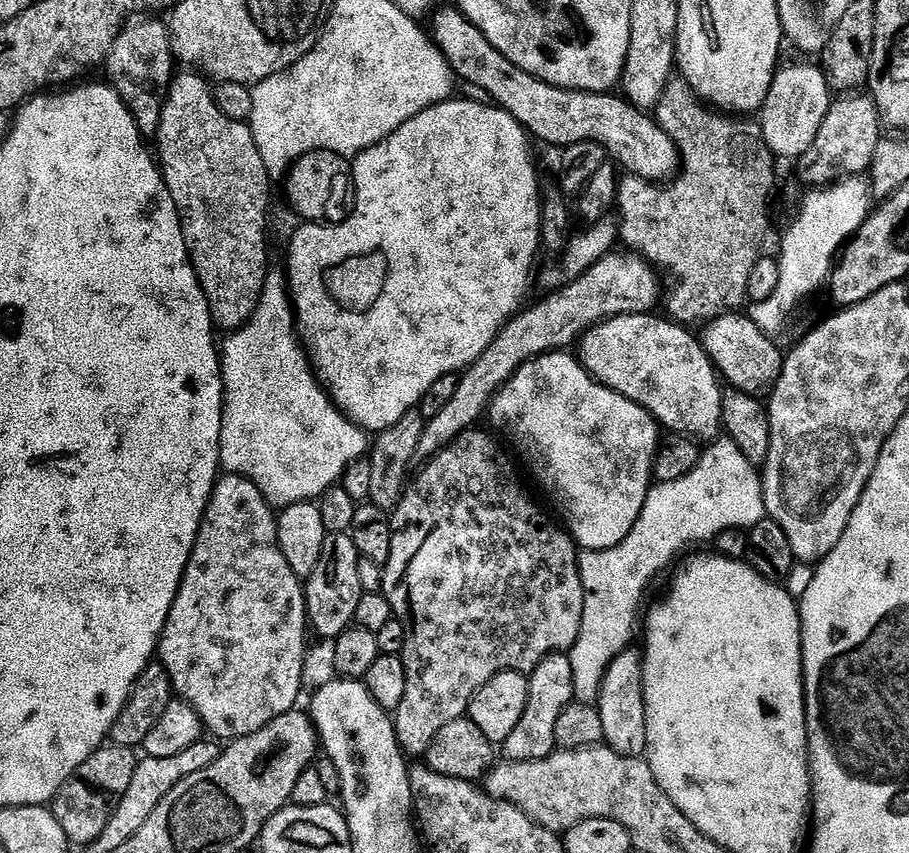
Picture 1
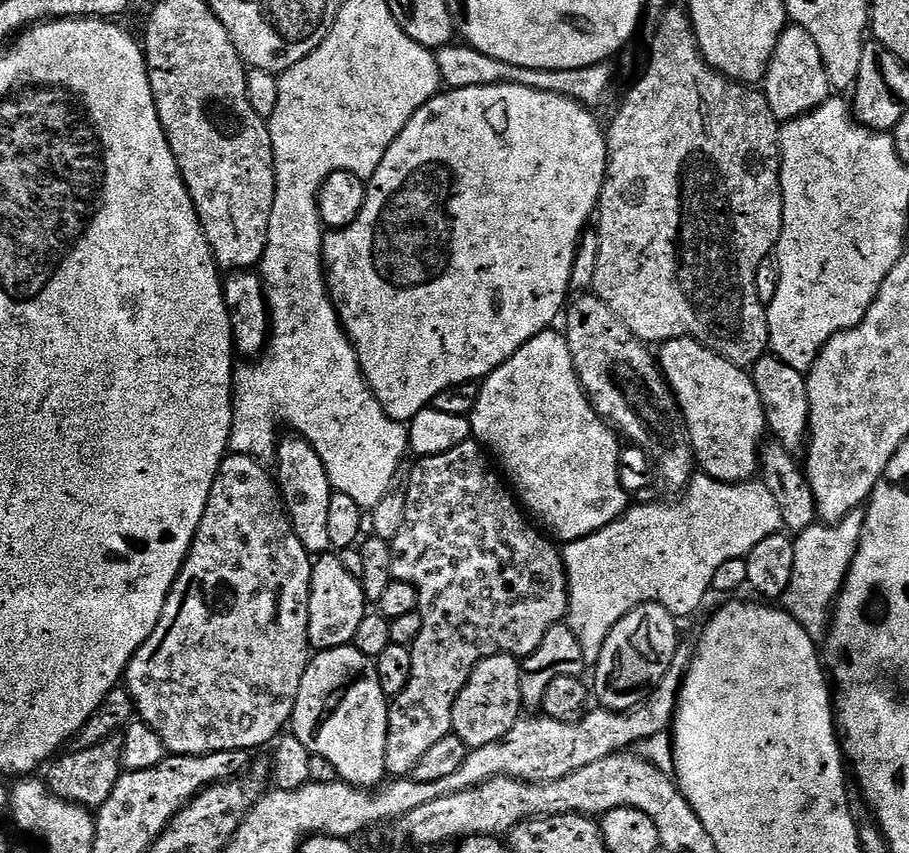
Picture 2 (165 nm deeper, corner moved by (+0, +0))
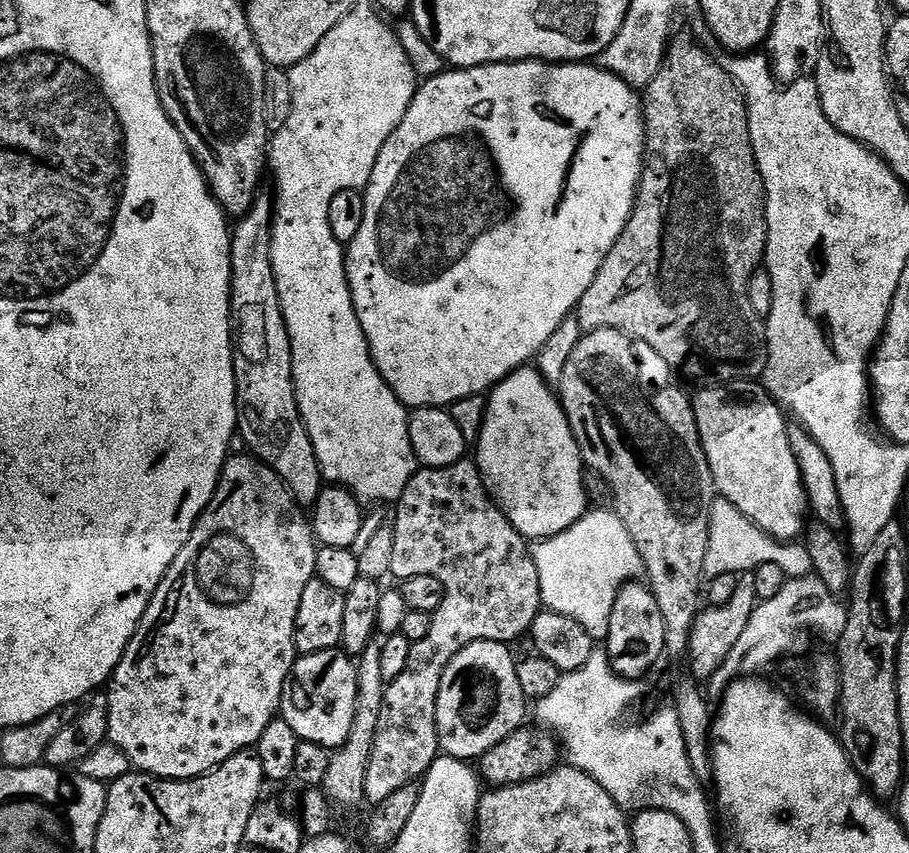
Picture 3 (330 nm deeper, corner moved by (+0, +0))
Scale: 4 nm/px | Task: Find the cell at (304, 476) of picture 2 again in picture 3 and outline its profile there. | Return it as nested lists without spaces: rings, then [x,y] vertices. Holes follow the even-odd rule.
[[[257,195],[248,213],[239,217],[232,228],[232,357],[236,375],[236,427],[239,439],[244,439],[244,444],[248,447],[245,449],[280,475],[282,482],[288,486],[300,505],[312,506],[326,487],[326,481],[296,401],[296,387],[292,381],[290,334],[282,314],[272,265],[274,200],[271,195],[264,195]]]

